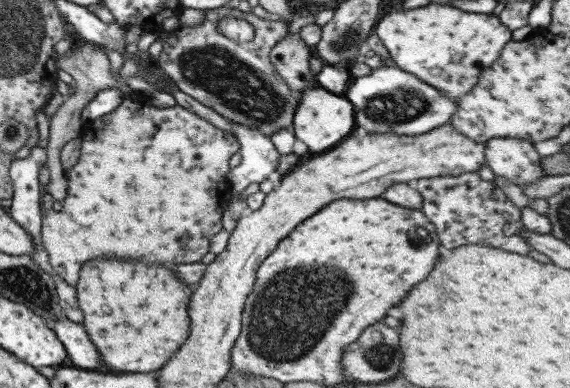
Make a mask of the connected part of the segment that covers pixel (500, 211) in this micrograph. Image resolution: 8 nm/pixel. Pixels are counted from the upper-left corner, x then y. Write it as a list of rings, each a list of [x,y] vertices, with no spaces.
[[[471,171],[462,175],[420,178],[412,181],[414,189],[423,197],[424,213],[434,224],[438,240],[443,247],[452,251],[464,245],[496,247],[504,251],[530,255],[534,250],[524,238],[521,210],[506,198],[502,189],[494,181],[480,178],[478,172]]]

